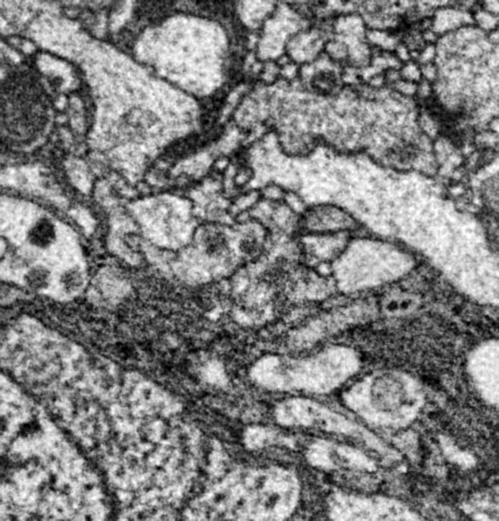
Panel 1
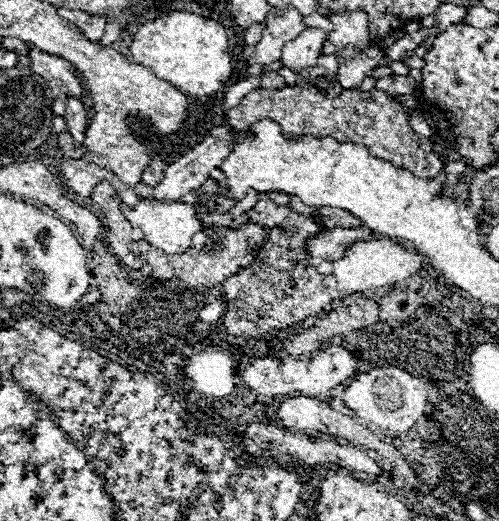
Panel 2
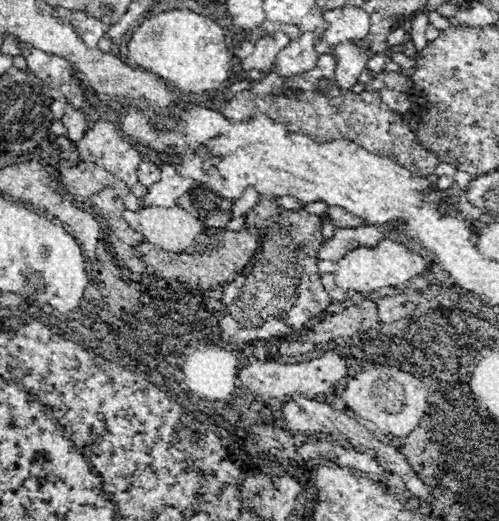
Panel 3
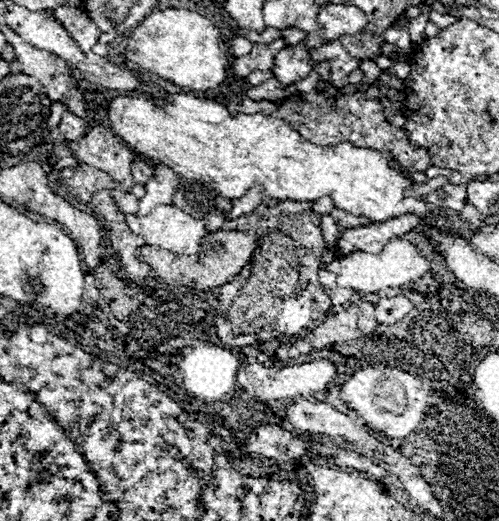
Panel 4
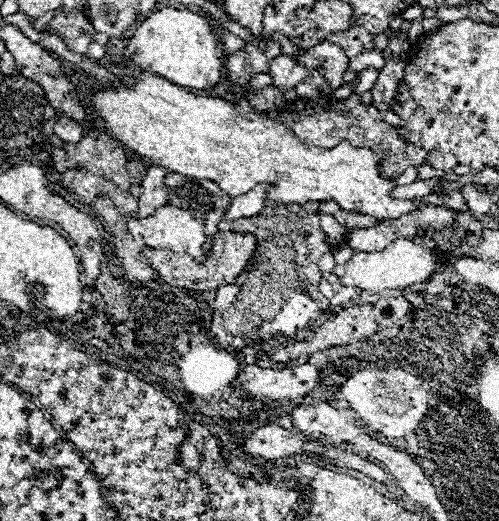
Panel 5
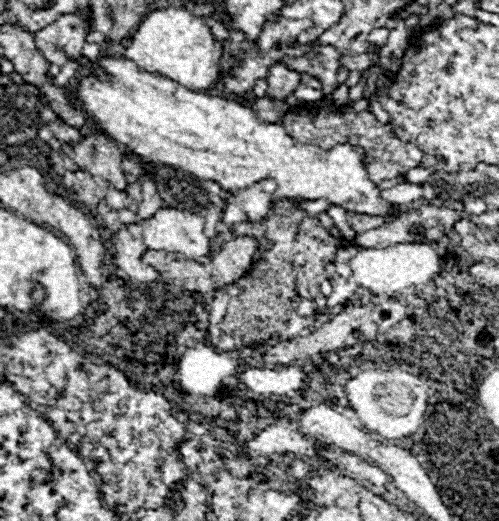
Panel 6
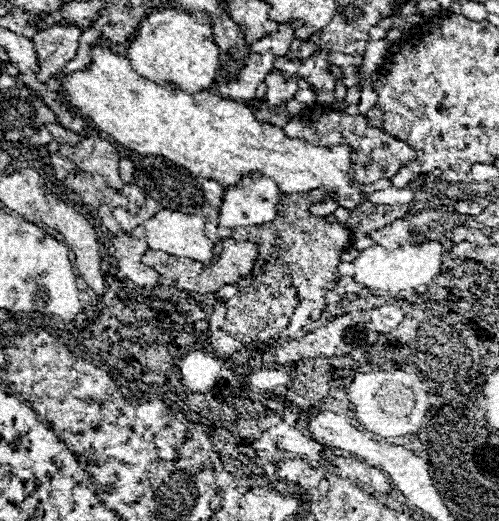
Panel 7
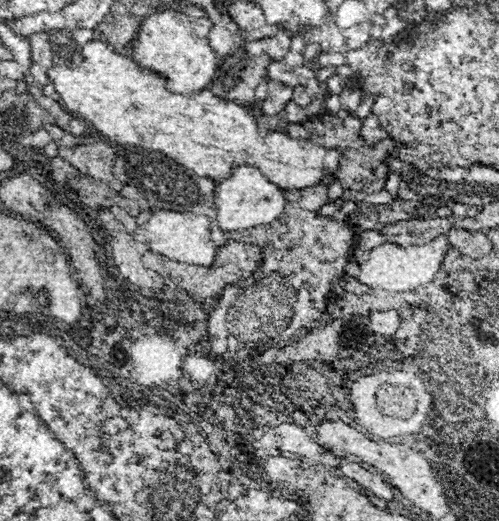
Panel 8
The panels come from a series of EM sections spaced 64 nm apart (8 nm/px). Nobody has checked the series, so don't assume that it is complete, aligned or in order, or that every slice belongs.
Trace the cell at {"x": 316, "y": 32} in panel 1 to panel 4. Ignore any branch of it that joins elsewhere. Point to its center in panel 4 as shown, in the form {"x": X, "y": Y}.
{"x": 294, "y": 63}

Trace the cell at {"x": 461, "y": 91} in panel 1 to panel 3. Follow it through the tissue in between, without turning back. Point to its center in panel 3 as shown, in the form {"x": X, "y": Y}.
{"x": 474, "y": 85}

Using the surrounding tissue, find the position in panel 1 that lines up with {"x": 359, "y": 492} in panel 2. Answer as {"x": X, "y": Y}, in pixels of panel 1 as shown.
{"x": 359, "y": 492}

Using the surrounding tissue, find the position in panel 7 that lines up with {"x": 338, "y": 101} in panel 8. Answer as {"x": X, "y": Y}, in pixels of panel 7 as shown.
{"x": 338, "y": 101}

